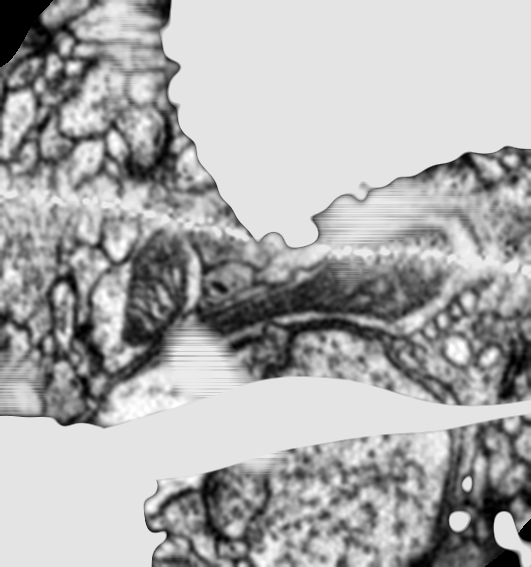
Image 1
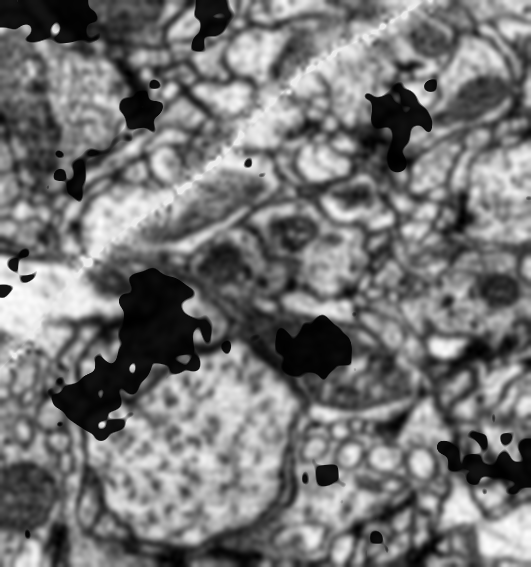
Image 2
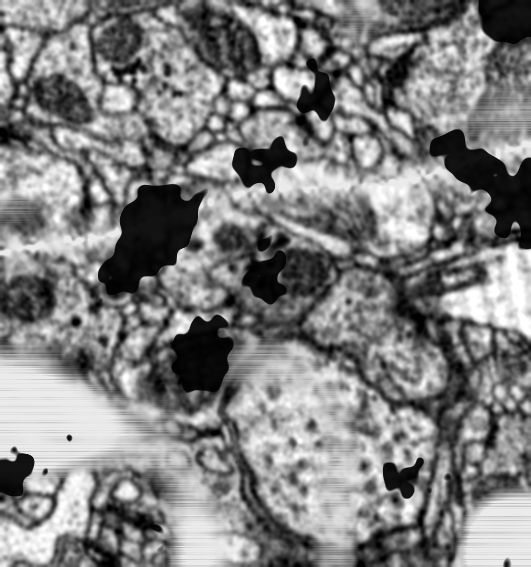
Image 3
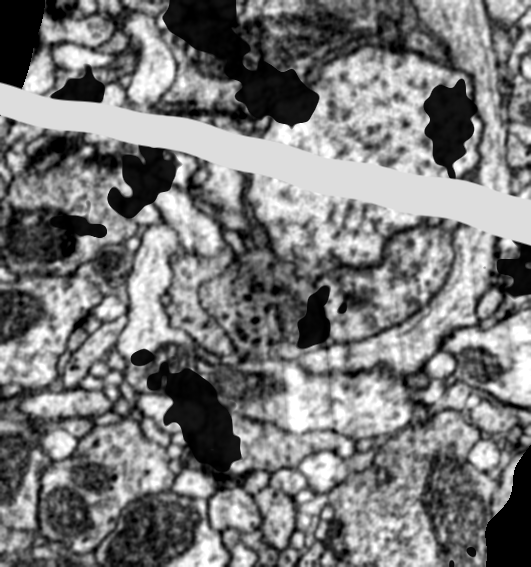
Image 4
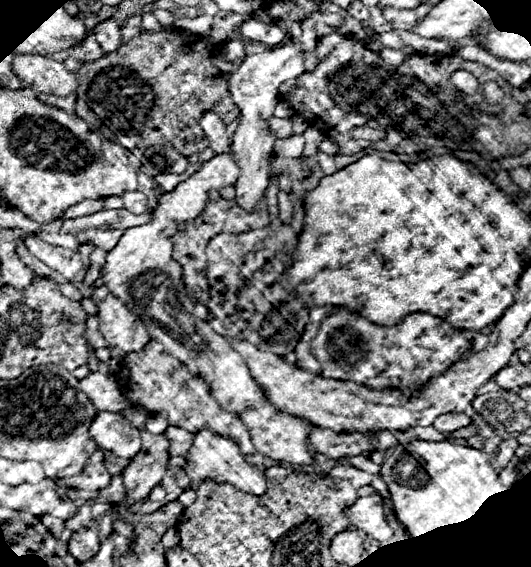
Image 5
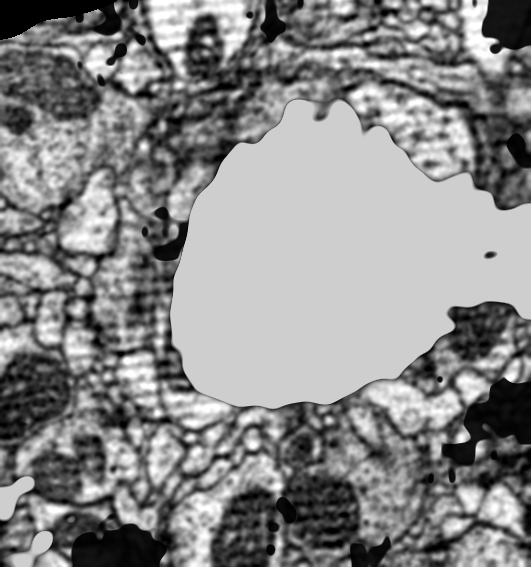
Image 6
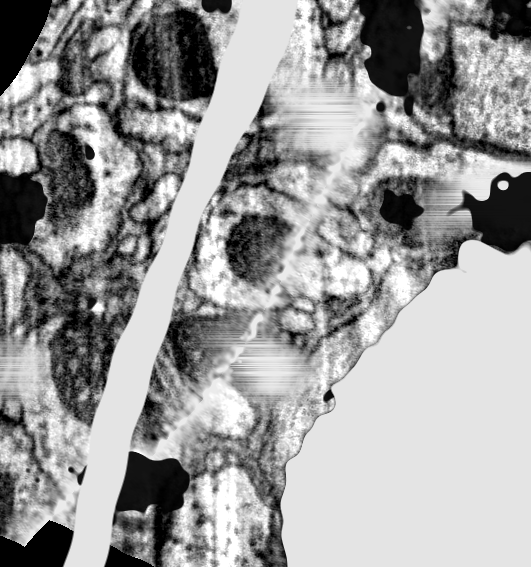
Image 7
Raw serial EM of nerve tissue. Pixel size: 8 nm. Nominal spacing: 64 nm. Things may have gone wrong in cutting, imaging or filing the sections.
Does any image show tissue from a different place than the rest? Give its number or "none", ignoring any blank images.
7

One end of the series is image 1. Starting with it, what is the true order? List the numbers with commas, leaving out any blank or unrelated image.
1, 2, 3, 4, 5, 6

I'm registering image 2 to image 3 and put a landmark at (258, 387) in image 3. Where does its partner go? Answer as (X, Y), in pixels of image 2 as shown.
(270, 379)

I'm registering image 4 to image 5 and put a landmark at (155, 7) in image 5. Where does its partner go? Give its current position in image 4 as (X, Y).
(9, 138)

